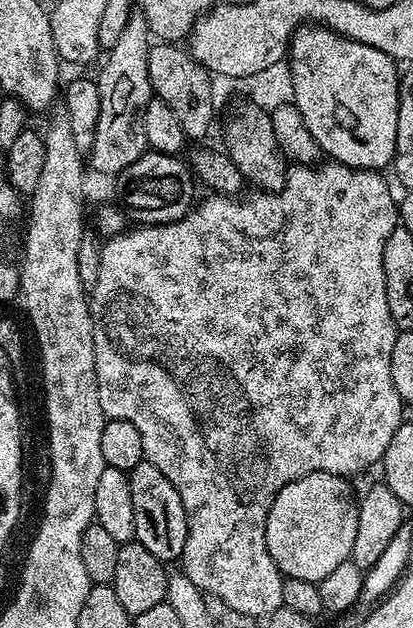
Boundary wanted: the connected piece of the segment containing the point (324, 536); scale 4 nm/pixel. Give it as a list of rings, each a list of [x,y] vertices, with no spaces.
[[[313,472],[288,482],[272,502],[272,510],[266,515],[266,548],[272,554],[283,577],[304,578],[315,582],[323,580],[336,566],[350,559],[352,542],[356,542],[358,500],[350,489],[351,481],[331,472]]]

